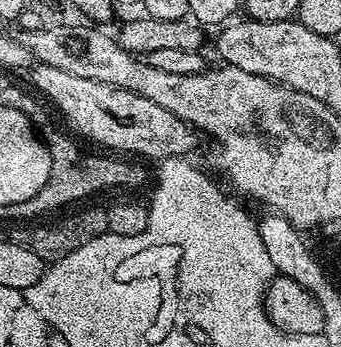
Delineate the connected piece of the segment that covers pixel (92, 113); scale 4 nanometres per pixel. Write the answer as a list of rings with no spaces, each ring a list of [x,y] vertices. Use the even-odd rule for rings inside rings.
[[[43,63],[34,64],[32,69],[34,85],[63,113],[74,129],[85,138],[109,148],[106,150],[123,151],[125,155],[135,153],[160,161],[192,154],[200,139],[195,128],[185,120],[138,93],[98,80],[80,78]]]

